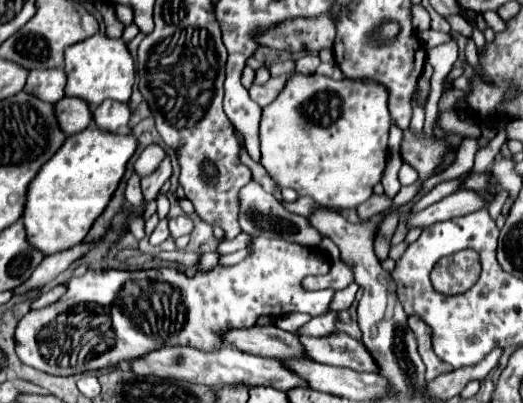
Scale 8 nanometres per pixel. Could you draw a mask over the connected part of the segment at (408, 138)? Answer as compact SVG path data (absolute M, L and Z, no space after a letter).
M409 129L403 133L401 155L407 163L411 163L417 169L419 179L427 179L433 175L435 167L441 163L445 149L447 145L443 141L437 141L435 137L425 139L423 133L415 137Z

